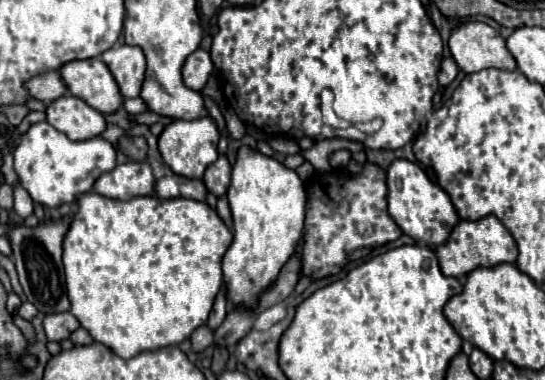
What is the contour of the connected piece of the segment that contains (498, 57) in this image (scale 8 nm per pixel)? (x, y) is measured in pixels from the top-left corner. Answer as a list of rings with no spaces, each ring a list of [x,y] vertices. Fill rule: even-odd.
[[[467,23],[451,33],[451,55],[465,73],[477,73],[489,67],[515,71],[517,63],[509,53],[505,39],[487,23]]]

